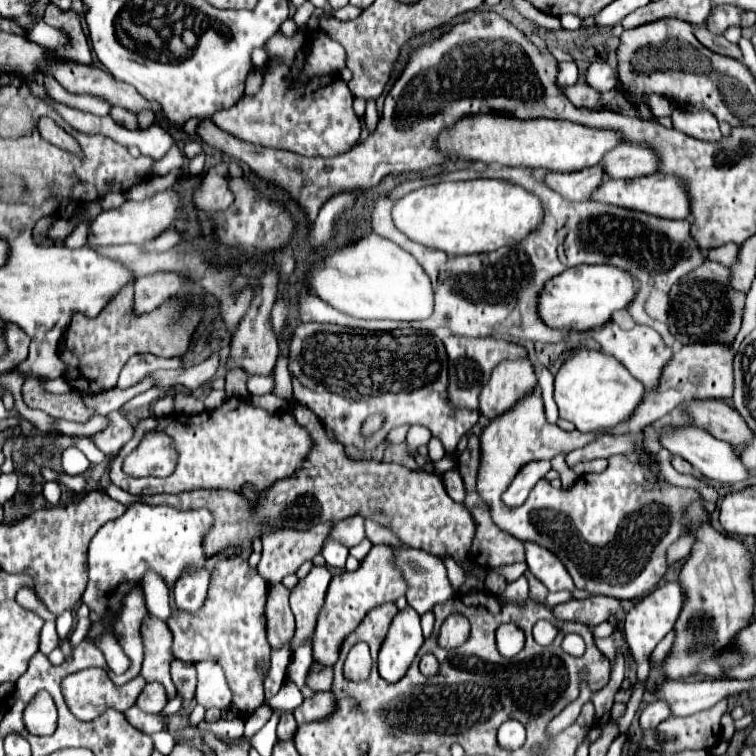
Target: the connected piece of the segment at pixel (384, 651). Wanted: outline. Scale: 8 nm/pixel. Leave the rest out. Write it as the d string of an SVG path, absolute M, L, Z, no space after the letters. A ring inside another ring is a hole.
M406 606L394 616L394 622L382 642L378 656L380 676L386 682L398 682L416 658L422 642L424 636L420 628L420 614L412 610L412 606Z

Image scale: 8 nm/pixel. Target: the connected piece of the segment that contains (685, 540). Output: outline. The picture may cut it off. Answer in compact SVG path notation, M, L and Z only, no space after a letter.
M684 533L681 535L678 540L668 548L668 564L672 566L672 564L680 562L682 558L689 555L693 543L694 537L691 534Z

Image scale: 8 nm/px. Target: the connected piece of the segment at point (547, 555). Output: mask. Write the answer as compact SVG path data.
M524 542L526 546L526 562L530 572L550 590L550 592L560 592L566 590L572 594L572 598L576 600L584 600L590 598L592 594L588 594L586 590L576 590L568 570L564 568L564 564L544 546L538 546L536 542Z

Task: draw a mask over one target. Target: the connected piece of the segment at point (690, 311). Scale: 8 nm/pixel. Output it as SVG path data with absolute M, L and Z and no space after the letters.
M702 262L696 270L680 278L670 290L668 328L672 336L682 344L692 342L734 342L734 336L742 324L742 308L746 296L730 286L730 270L718 262Z

